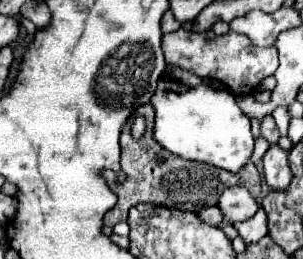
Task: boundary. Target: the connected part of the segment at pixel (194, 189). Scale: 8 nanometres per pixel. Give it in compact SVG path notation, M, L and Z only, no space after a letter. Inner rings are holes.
M145 104L139 108L137 114L145 116L147 130L145 130L143 138L137 140L131 136L133 120L127 120L127 124L123 128L123 134L121 134L121 170L127 176L123 186L117 184L115 172L111 172L111 170L105 172L107 184L119 196L117 206L105 214L105 226L115 226L117 222L125 222L129 208L133 208L141 202L151 202L151 204L159 204L159 206L167 206L167 208L175 208L175 210L185 210L185 212L197 212L197 210L207 208L207 206L217 206L219 196L221 196L221 186L231 188L233 184L241 184L241 186L249 188L255 198L259 196L259 190L261 190L259 172L251 162L245 164L237 174L233 174L233 172L221 170L221 168L211 166L211 164L189 162L189 160L183 160L179 156L173 156L173 154L165 152L163 148L155 146L155 140L153 140L153 106ZM159 158L163 160L163 164L159 164Z

